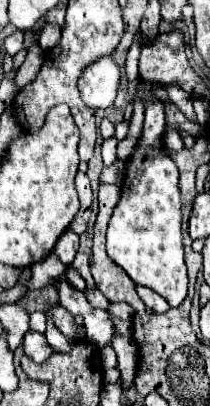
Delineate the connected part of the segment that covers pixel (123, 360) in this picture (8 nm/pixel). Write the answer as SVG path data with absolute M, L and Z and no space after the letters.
M114 334L110 346L116 350L118 370L120 370L120 376L124 380L124 386L128 386L136 374L136 362L138 362L136 346L134 346L130 336L120 336L120 334Z

